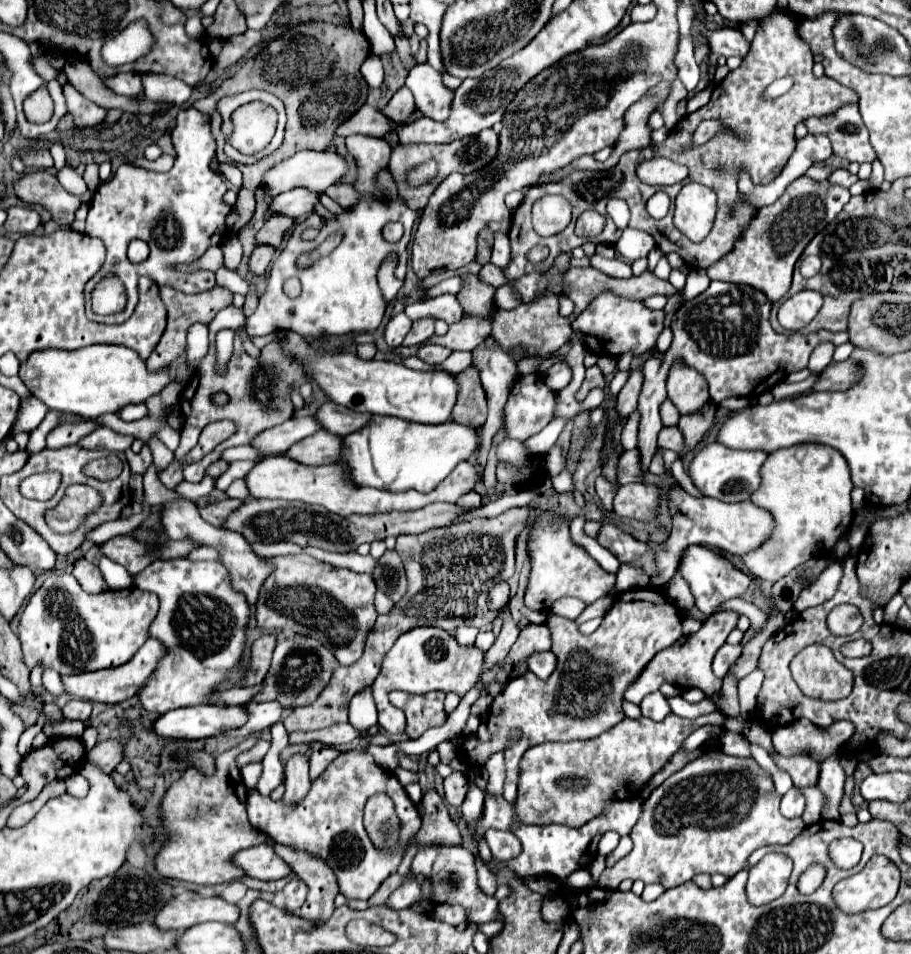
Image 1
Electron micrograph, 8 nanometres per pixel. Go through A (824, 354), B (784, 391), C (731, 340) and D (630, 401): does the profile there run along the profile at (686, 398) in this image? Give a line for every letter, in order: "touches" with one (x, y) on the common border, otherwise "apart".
A: apart
B: apart
C: touches (695, 372)
D: apart

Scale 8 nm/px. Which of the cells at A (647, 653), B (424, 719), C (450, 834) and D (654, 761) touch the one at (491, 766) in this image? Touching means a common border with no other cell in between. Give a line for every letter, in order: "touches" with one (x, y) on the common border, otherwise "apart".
A: touches (505, 768)
B: apart
C: apart
D: touches (487, 782)

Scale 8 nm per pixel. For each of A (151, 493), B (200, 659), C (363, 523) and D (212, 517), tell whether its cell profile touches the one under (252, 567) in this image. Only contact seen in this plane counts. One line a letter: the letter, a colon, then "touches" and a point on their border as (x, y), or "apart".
A: touches (172, 502)
B: touches (230, 584)
C: touches (239, 532)
D: touches (207, 521)

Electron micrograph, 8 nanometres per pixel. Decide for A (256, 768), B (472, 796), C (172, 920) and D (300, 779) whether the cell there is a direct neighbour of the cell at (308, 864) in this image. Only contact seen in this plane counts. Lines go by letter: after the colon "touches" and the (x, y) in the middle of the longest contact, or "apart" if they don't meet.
A: apart
B: apart
C: apart
D: apart

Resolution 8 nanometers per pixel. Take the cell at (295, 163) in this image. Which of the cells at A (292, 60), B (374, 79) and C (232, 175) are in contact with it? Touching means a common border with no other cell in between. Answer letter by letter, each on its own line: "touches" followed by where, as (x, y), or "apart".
A: touches (290, 157)
B: apart
C: apart

